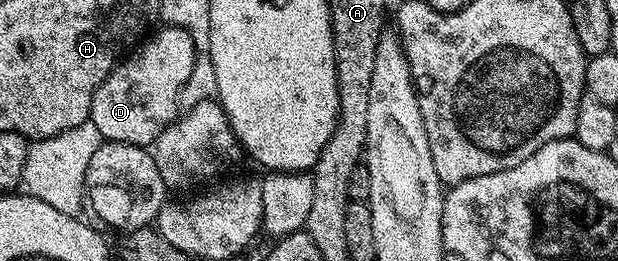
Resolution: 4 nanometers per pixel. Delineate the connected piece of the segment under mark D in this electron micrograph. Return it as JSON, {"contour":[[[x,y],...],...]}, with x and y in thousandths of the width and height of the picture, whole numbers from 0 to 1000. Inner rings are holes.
{"contour":[[[264,100],[259,111],[252,138],[239,134],[210,211],[194,226],[180,280],[163,314],[163,330],[157,330],[150,360],[146,456],[150,483],[157,483],[157,498],[167,517],[168,540],[244,559],[286,452],[286,433],[291,425],[293,330],[299,330],[299,299],[306,299],[306,280],[312,268],[316,180],[312,146],[306,146],[298,107]]]}

